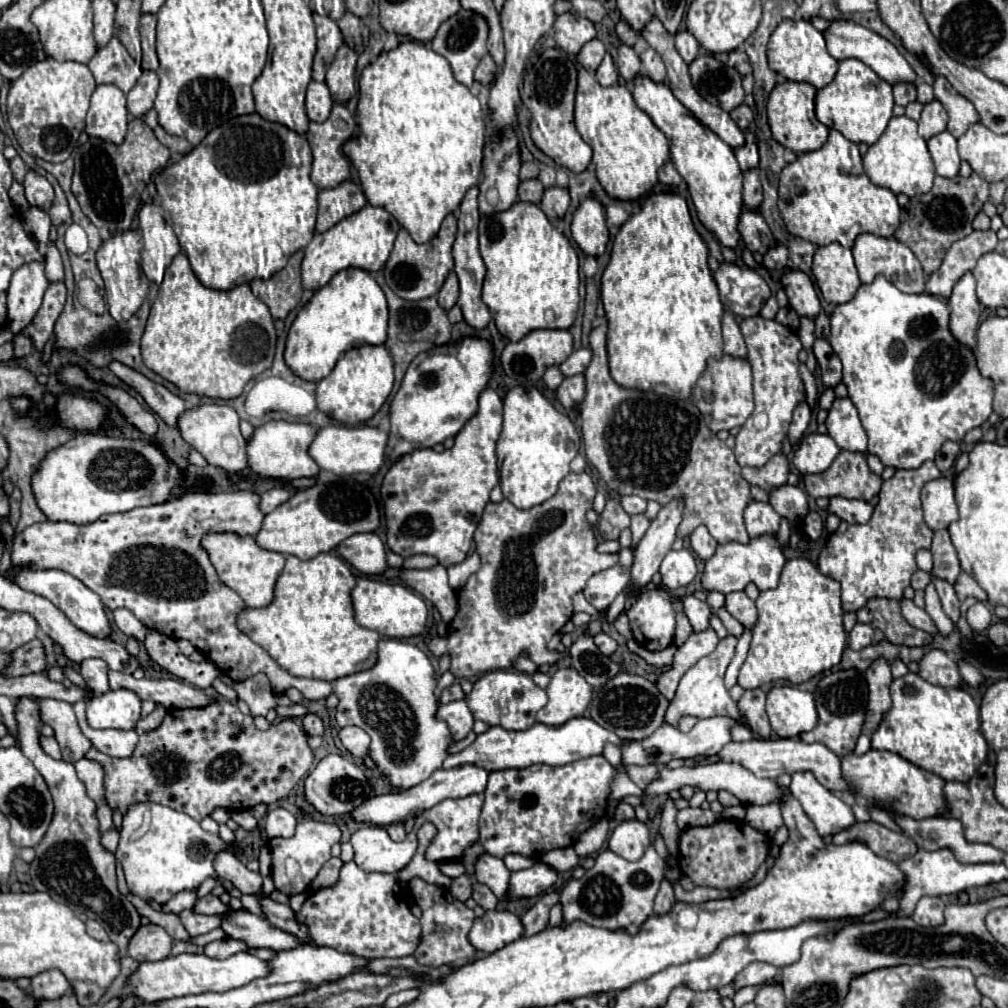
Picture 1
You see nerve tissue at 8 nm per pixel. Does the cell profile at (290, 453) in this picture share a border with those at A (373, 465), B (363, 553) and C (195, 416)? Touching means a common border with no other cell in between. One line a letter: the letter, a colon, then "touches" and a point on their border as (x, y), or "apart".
A: touches (311, 456)
B: apart
C: touches (246, 454)

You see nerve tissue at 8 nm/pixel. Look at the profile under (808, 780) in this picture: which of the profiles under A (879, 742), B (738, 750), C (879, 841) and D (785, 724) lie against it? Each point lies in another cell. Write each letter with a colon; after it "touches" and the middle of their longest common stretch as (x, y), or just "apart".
A: apart
B: touches (816, 779)
C: touches (844, 830)
D: apart

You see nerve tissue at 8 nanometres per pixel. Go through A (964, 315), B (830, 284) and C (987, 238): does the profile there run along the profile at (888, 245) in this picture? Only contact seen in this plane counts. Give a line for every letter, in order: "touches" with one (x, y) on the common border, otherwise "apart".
A: apart
B: touches (855, 265)
C: touches (925, 283)

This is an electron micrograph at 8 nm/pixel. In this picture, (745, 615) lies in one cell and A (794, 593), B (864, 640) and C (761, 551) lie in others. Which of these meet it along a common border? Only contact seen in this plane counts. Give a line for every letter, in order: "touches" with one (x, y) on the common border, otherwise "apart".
A: touches (756, 613)
B: apart
C: touches (734, 590)

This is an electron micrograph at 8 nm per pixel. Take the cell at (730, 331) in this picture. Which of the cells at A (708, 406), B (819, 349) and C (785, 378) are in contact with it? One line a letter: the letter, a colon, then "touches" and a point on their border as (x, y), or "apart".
A: touches (735, 356)
B: apart
C: touches (743, 340)

